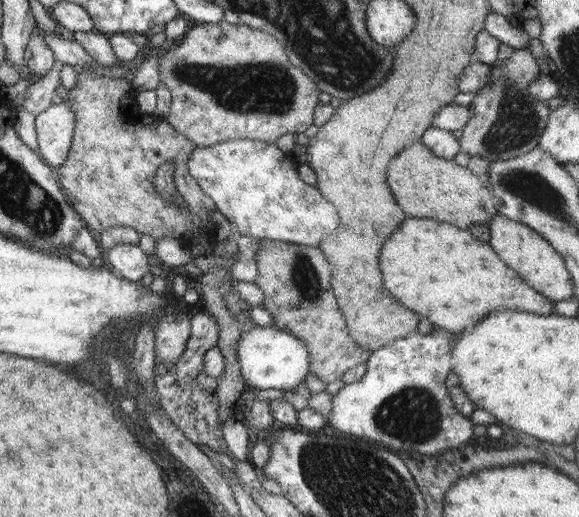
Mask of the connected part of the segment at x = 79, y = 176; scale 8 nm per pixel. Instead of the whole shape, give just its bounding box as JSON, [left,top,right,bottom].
[55,68,216,243]

